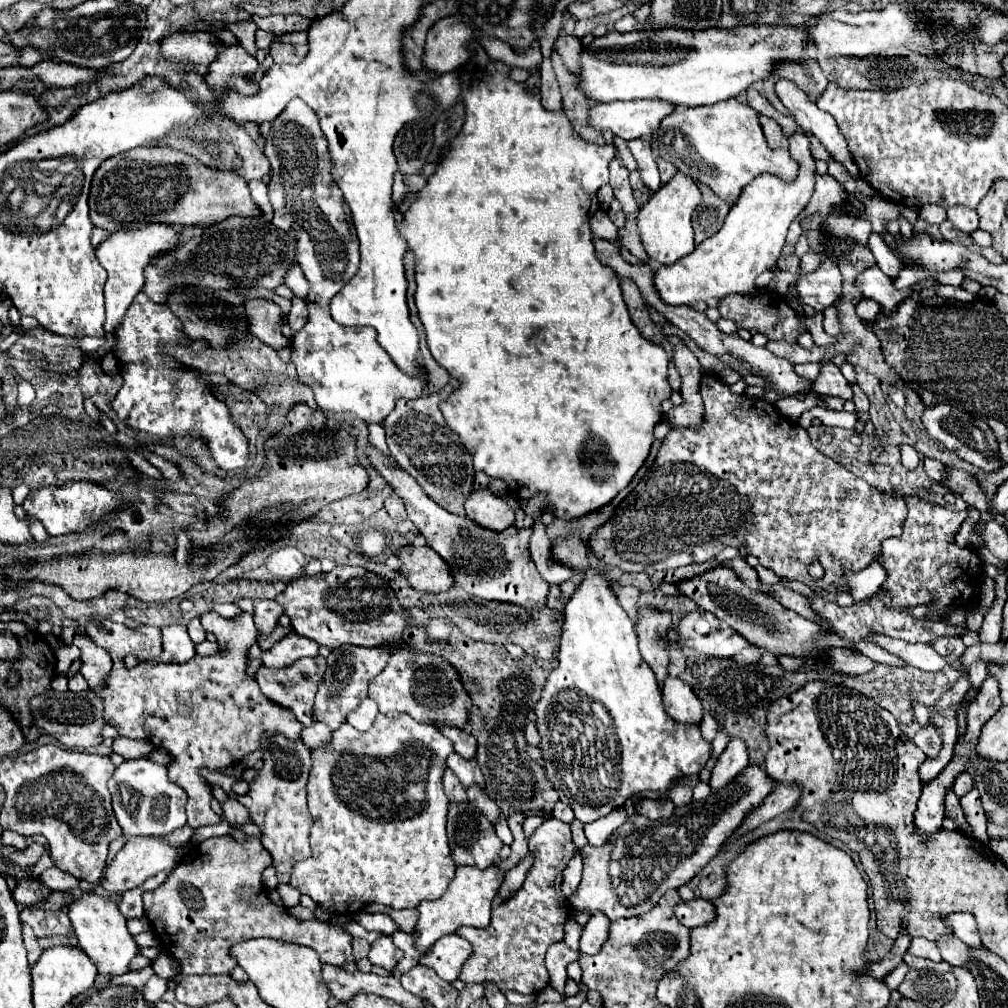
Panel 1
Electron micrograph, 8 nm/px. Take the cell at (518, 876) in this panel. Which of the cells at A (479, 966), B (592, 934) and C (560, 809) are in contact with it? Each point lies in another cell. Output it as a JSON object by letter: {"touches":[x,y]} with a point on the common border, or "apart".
{"A":{"touches":[525,876]},"B":"apart","C":"apart"}

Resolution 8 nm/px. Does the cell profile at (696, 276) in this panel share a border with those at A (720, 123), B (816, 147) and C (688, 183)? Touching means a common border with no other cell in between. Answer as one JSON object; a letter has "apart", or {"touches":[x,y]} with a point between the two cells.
{"A":{"touches":[773,174]},"B":{"touches":[809,145]},"C":{"touches":[679,259]}}

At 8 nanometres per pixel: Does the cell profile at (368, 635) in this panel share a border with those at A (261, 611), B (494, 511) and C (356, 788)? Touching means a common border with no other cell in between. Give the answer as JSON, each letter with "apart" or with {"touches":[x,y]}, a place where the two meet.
{"A":{"touches":[279,604]},"B":"apart","C":"apart"}

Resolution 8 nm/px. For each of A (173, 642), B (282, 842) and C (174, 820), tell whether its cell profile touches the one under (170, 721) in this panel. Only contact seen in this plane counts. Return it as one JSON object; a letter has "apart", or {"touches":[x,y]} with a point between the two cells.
{"A":{"touches":[162,652]},"B":{"touches":[284,737]},"C":{"touches":[182,789]}}

